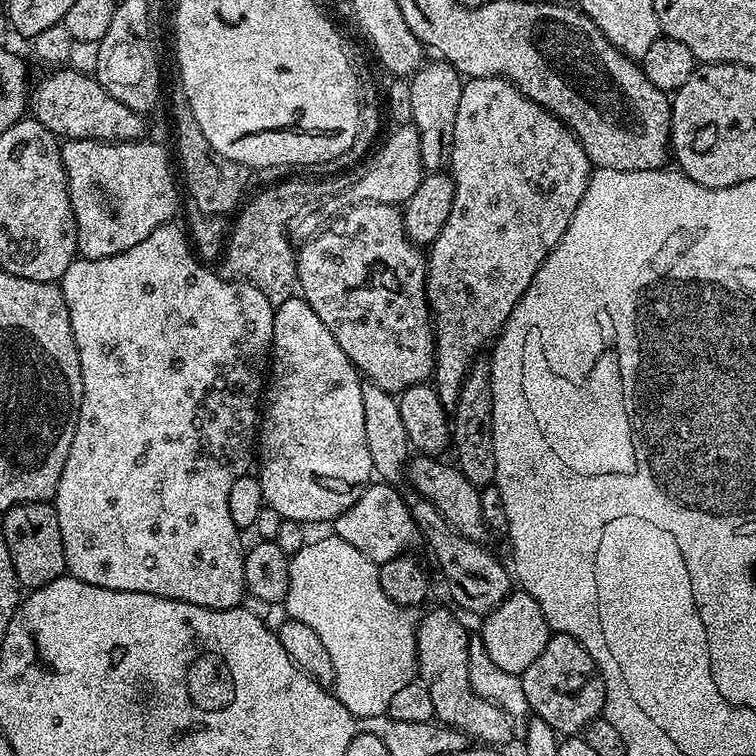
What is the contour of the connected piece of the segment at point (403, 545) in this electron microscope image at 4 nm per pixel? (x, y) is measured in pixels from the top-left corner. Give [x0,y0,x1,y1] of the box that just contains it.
[334,482,418,566]

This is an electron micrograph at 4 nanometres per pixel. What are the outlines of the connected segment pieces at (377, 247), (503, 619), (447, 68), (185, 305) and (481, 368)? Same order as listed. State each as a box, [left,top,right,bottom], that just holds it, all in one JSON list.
[[296,204,436,394],[478,590,550,676],[407,58,465,173],[54,222,274,608],[450,358,496,488]]

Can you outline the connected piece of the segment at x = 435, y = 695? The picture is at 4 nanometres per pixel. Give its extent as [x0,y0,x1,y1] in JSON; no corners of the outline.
[416,608,514,746]

